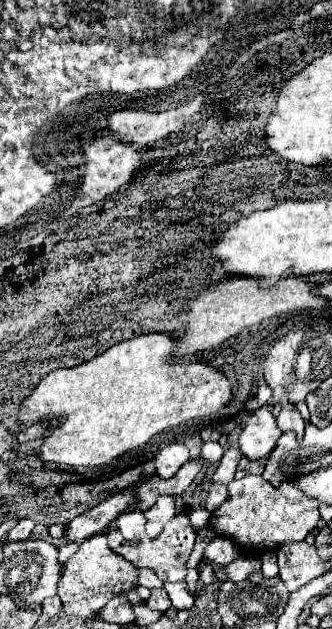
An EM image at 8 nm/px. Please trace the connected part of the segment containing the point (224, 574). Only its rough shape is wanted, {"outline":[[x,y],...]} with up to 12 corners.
{"outline":[[237,557],[217,567],[217,581],[239,583],[261,571],[259,557]]}

